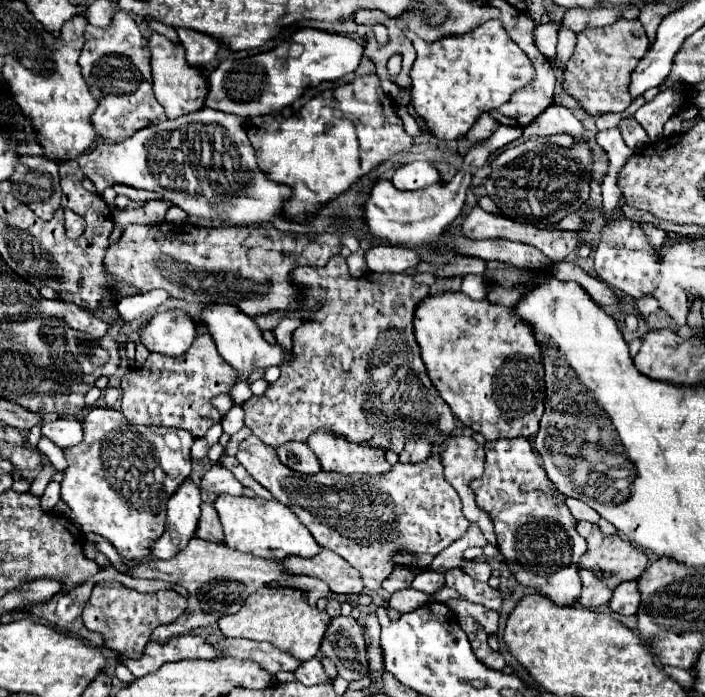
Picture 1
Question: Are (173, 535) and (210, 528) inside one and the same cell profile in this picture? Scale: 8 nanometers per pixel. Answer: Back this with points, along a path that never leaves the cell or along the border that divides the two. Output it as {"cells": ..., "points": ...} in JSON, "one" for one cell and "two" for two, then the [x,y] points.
{"cells":"two","points":[[195,537],[197,529],[199,529],[201,505],[203,504],[203,502]]}

